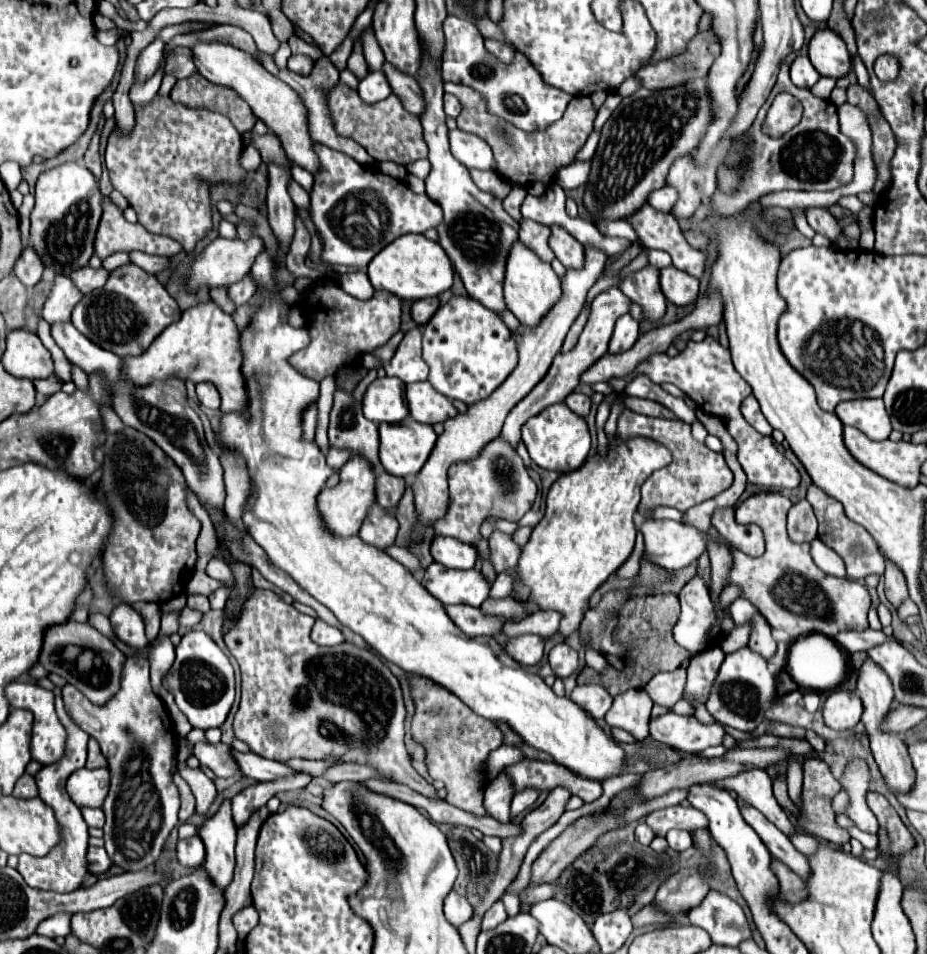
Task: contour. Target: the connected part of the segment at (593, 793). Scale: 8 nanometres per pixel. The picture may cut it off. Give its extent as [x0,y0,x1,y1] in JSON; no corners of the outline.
[503,759,601,803]

